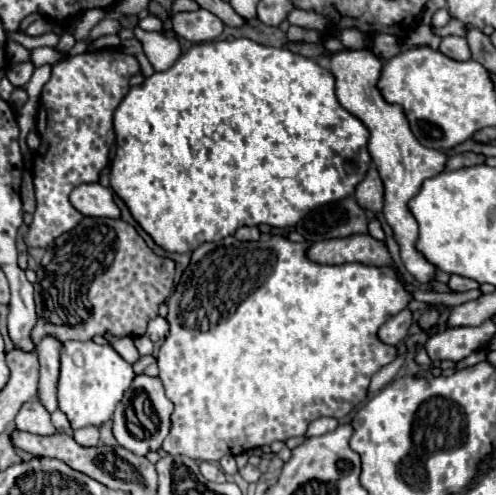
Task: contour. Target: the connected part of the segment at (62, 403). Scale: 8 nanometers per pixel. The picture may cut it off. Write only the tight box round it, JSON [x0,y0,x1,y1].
[57,341,133,429]

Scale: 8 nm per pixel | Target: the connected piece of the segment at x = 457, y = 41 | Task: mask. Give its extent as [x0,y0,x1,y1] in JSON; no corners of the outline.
[439,35,471,61]

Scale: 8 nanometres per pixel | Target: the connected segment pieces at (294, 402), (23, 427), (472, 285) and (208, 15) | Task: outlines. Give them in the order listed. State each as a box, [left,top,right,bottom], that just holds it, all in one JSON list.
[[157,235,413,463],[15,401,55,435],[449,275,479,291],[171,9,225,43]]

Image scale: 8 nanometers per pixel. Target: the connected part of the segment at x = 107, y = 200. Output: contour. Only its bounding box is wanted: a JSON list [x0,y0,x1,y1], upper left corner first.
[71,183,121,217]

